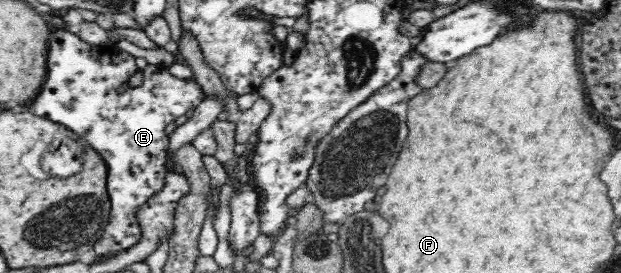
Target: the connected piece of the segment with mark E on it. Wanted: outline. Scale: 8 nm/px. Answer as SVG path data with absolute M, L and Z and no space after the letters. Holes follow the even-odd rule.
M56 30L48 42L45 87L31 105L35 115L65 125L83 137L104 159L108 167L106 188L110 199L110 216L102 236L93 247L99 257L109 257L117 251L127 250L141 239L141 226L135 218L135 211L163 187L165 173L168 173L168 167L173 161L169 147L170 138L165 134L165 127L179 117L185 116L188 111L195 111L206 97L202 85L197 83L194 76L180 79L173 76L167 67L157 64L147 64L142 71L138 71L135 58L121 51L114 41L91 45L69 30ZM136 72L141 73L143 83L138 87L130 87L127 79Z

